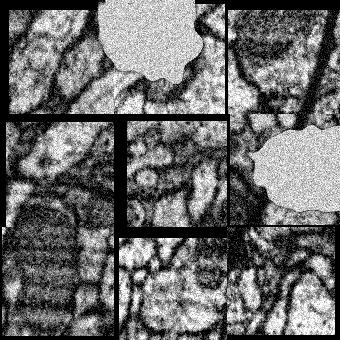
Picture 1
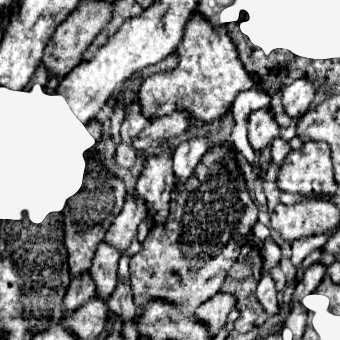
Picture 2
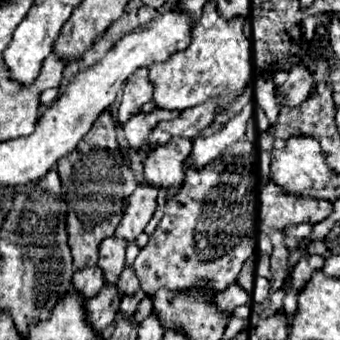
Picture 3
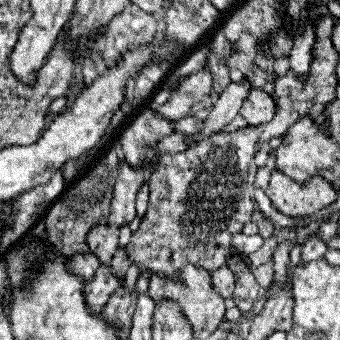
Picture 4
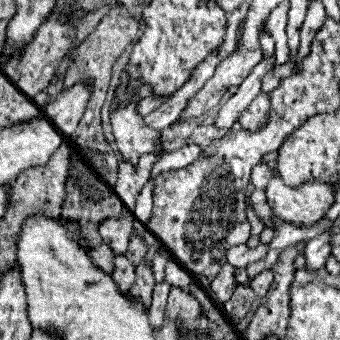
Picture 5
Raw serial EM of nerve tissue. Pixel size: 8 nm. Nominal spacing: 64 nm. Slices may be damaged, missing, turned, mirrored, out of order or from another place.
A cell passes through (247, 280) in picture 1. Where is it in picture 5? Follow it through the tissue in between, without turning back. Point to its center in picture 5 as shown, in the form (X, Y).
(263, 282)

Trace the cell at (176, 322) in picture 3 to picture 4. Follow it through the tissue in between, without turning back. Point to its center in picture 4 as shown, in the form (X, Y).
(205, 311)

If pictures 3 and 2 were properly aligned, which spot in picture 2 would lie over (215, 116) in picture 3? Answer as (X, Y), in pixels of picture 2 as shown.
(202, 115)

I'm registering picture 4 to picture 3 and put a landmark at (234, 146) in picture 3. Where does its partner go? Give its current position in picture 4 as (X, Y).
(214, 139)

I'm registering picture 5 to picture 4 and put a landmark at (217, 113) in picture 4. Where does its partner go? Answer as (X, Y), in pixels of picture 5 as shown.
(214, 126)

